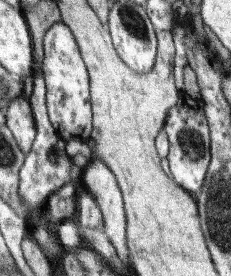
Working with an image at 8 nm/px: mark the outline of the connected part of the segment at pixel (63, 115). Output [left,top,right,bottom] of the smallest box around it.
[42,22,93,142]

